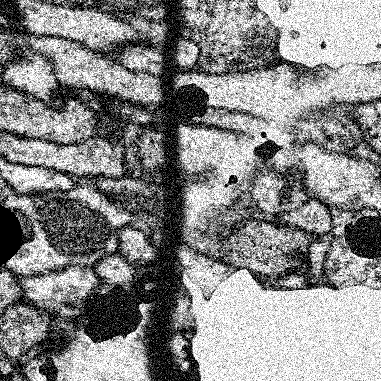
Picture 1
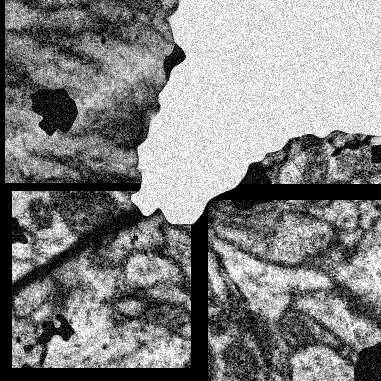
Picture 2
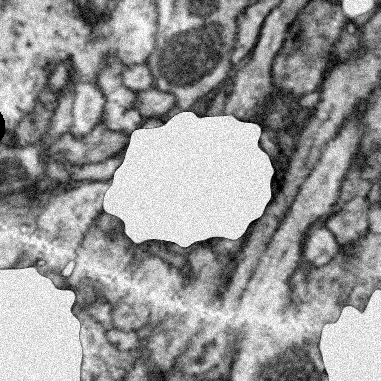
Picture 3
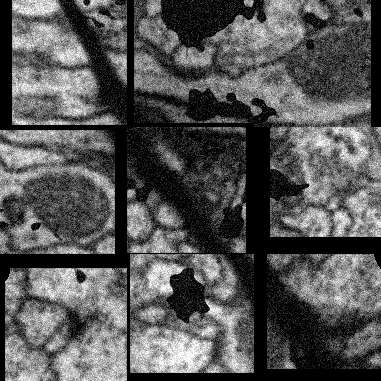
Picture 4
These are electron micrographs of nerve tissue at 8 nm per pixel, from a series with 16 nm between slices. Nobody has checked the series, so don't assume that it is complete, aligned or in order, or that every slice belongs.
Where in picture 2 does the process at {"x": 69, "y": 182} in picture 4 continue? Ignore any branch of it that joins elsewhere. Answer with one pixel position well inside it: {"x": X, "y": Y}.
{"x": 94, "y": 217}

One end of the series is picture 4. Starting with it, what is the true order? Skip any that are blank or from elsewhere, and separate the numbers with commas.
4, 2, 3, 1

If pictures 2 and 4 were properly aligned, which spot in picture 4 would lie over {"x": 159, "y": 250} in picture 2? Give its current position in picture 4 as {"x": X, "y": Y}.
{"x": 181, "y": 259}

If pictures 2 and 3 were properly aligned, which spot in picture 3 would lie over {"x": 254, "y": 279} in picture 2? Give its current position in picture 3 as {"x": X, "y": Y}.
{"x": 78, "y": 208}

